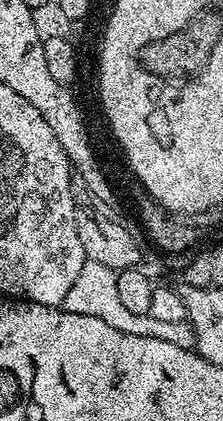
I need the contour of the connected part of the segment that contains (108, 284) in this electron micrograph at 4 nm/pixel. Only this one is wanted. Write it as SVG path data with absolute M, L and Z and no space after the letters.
M85 259L82 274L78 274L74 286L70 286L70 294L66 294L62 307L74 314L90 314L90 318L102 318L102 322L114 326L114 330L122 330L122 334L138 334L146 338L162 338L162 342L174 342L174 346L192 348L196 343L196 335L187 320L182 322L158 322L158 318L148 314L133 314L122 306L118 299L116 271L110 266L102 266L102 262Z

